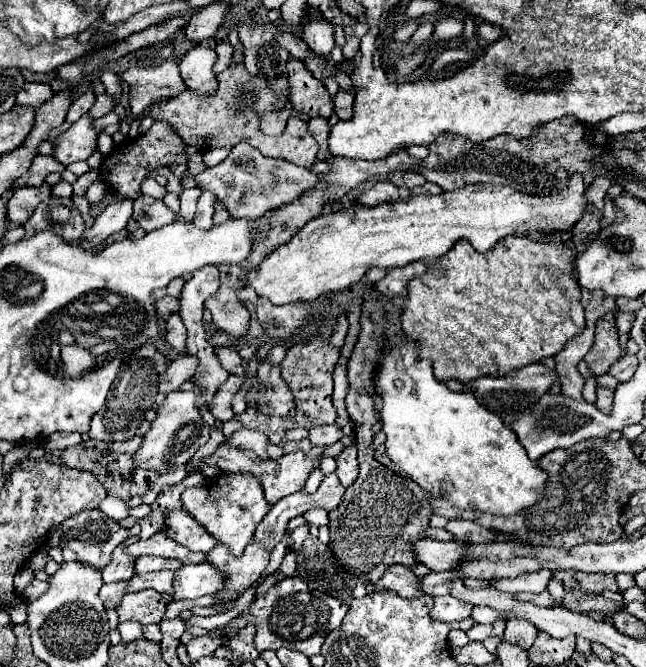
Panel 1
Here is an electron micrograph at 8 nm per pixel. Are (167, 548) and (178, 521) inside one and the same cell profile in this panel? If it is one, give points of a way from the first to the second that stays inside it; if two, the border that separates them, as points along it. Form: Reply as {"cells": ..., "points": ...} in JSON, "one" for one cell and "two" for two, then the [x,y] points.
{"cells":"two","points":[[164,531],[173,540],[176,540],[179,544],[185,546],[185,548],[189,548],[189,550],[192,550],[193,552],[203,552],[207,554]]}

